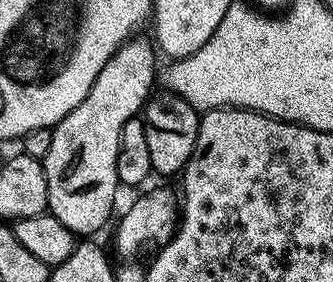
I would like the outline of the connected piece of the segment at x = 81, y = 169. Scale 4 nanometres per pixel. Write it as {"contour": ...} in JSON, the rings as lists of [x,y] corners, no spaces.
{"contour":[[[137,35],[124,41],[115,51],[115,55],[107,59],[103,71],[99,71],[83,103],[79,103],[79,107],[72,109],[59,124],[52,126],[51,147],[43,162],[47,175],[48,212],[75,235],[97,235],[93,233],[99,232],[108,223],[109,216],[113,213],[113,200],[117,197],[117,189],[119,190],[117,156],[123,123],[127,123],[144,110],[146,101],[155,89],[153,68],[157,65],[159,53],[152,40],[144,41],[143,38],[144,36]]]}

